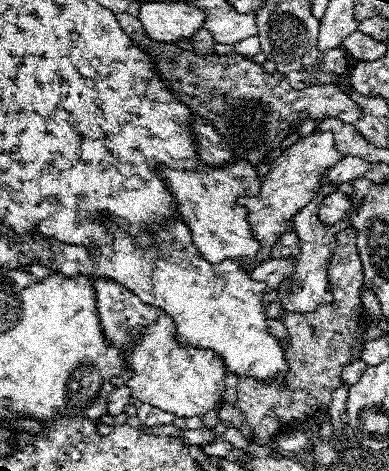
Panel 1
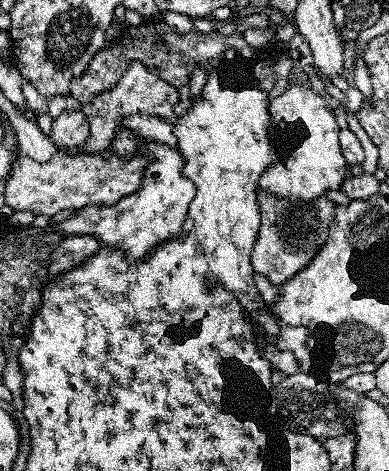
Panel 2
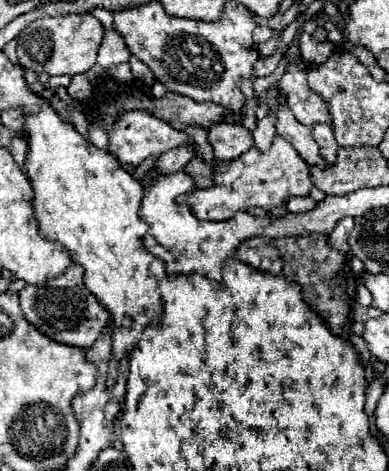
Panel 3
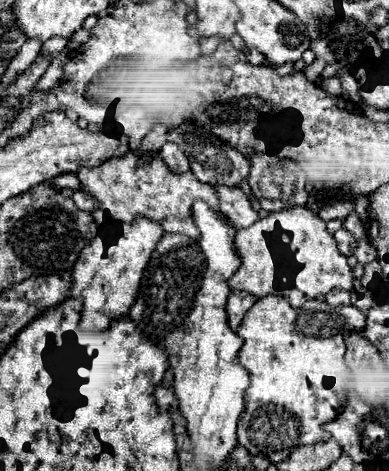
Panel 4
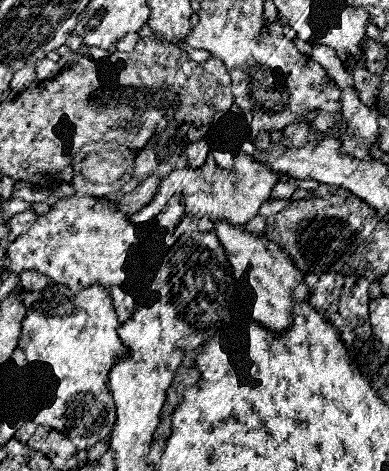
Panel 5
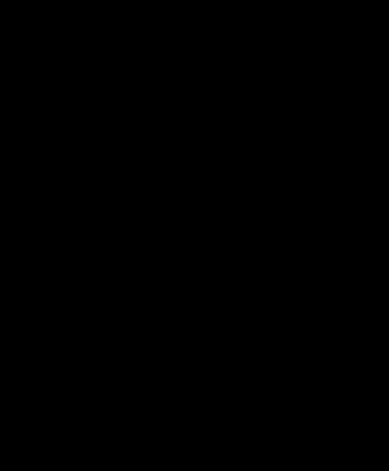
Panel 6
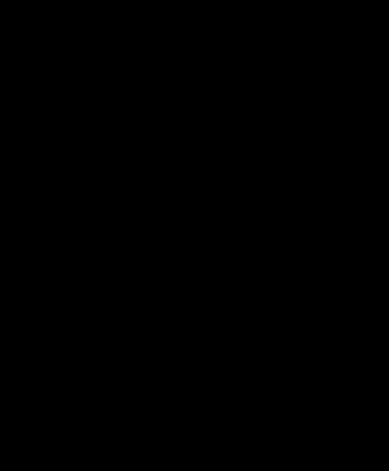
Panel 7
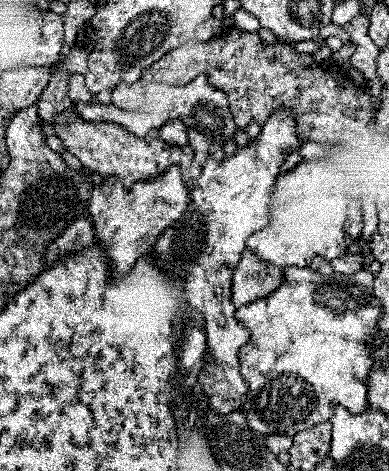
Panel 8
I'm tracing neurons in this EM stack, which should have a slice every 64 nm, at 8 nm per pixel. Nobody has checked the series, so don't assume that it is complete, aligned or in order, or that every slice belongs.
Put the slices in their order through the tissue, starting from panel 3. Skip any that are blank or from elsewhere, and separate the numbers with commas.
3, 2, 1, 8, 4, 5

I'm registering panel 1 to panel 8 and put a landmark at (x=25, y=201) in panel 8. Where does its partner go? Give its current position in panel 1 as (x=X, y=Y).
(x=256, y=98)

